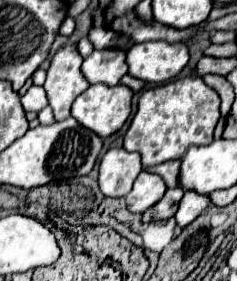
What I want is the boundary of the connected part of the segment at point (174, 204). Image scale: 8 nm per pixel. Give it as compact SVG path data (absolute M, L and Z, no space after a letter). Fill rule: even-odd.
M181 187L167 189L163 199L157 205L153 205L151 209L147 209L147 213L143 213L143 221L163 221L163 219L173 217L177 213L181 197L183 197L183 189Z

